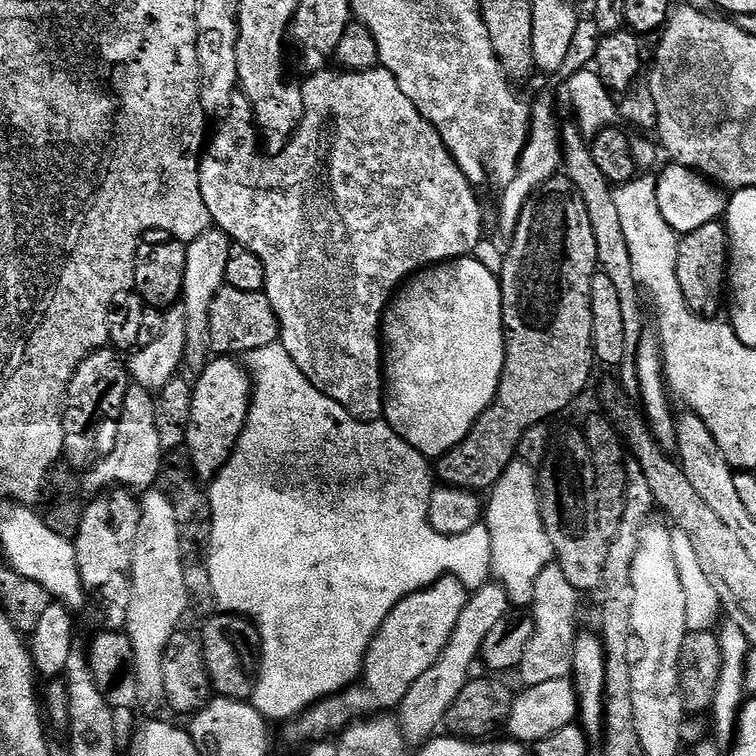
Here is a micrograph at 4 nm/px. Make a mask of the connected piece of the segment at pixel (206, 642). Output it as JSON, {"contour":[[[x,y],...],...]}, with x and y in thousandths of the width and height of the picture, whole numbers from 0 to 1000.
{"contour":[[[287,812],[269,831],[270,837],[263,837],[262,845],[270,854],[282,917],[299,925],[332,927],[344,899],[344,837],[337,825],[320,815]]]}

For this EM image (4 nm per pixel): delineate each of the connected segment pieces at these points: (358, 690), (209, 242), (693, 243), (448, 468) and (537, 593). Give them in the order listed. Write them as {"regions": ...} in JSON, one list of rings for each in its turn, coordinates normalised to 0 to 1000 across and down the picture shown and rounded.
{"regions":[[[[586,762],[582,767],[571,769],[567,778],[542,786],[526,796],[526,802],[513,810],[511,823],[505,823],[500,839],[489,849],[479,898],[444,921],[422,926],[390,952],[377,956],[377,976],[392,984],[406,985],[438,975],[438,968],[454,970],[460,959],[474,952],[528,938],[542,907],[553,902],[553,897],[558,897],[558,892],[563,892],[563,886],[579,876],[585,860],[590,860],[601,839],[601,828],[606,828],[606,816],[611,807],[616,807],[620,787],[620,779],[614,778],[606,765]]],[[[276,304],[262,315],[247,319],[246,368],[241,401],[246,410],[246,463],[243,474],[247,485],[265,489],[278,475],[275,438],[280,419],[280,401],[291,382],[298,380],[299,347],[304,347],[304,331],[310,327],[307,313],[290,304]]],[[[951,290],[925,300],[901,316],[897,331],[897,378],[902,378],[907,405],[919,418],[946,419],[952,401],[959,401],[963,349],[963,303]]],[[[737,230],[728,235],[716,249],[706,251],[704,259],[690,274],[689,287],[685,288],[684,302],[680,304],[675,321],[667,335],[667,347],[663,360],[659,364],[661,372],[661,388],[664,389],[664,415],[667,417],[667,483],[664,495],[659,505],[659,516],[651,536],[638,546],[630,556],[630,562],[616,574],[614,583],[606,590],[601,590],[589,603],[581,604],[574,614],[574,624],[583,642],[593,642],[597,646],[622,646],[636,648],[635,646],[655,647],[656,639],[664,632],[679,608],[684,607],[683,597],[685,585],[690,585],[690,574],[701,569],[701,563],[712,563],[729,557],[729,550],[735,550],[739,545],[746,545],[767,522],[772,519],[772,512],[778,508],[778,501],[783,497],[783,481],[786,483],[786,467],[783,464],[783,411],[780,410],[780,373],[786,369],[791,358],[788,343],[791,341],[791,324],[786,320],[786,303],[780,299],[780,283],[775,283],[775,267],[770,267],[770,257],[754,241],[751,234]]],[[[734,743],[725,746],[722,754],[712,759],[712,770],[706,770],[706,786],[701,800],[701,813],[706,817],[706,841],[696,854],[696,865],[690,865],[690,876],[685,885],[689,906],[705,910],[717,907],[717,902],[738,902],[755,896],[759,854],[765,849],[762,808],[767,804],[766,792],[769,794],[769,790],[762,778],[754,775],[739,746]]]]}

